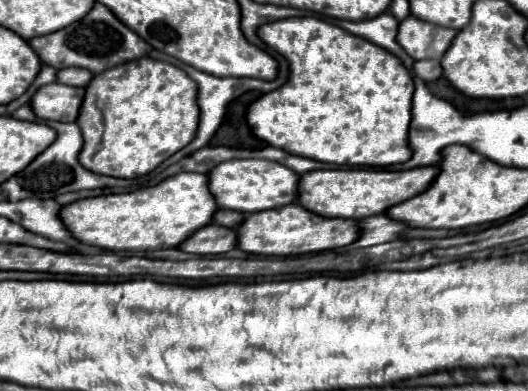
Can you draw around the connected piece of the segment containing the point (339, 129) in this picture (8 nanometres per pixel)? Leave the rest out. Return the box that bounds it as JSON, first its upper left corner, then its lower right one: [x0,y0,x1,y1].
[247,16,415,166]

